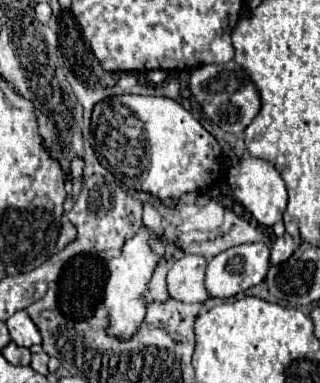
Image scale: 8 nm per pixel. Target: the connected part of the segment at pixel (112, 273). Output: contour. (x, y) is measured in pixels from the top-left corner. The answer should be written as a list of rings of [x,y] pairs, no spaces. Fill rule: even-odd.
[[[141,226],[139,232],[129,238],[125,242],[125,246],[121,248],[121,256],[109,260],[107,270],[109,270],[109,278],[105,284],[105,294],[103,294],[103,308],[107,310],[107,334],[119,340],[129,340],[129,336],[137,334],[137,328],[141,328],[143,320],[145,320],[145,292],[149,290],[149,282],[153,276],[155,266],[159,264],[161,256],[157,252],[153,252],[151,248],[151,240],[155,238],[155,230]]]

